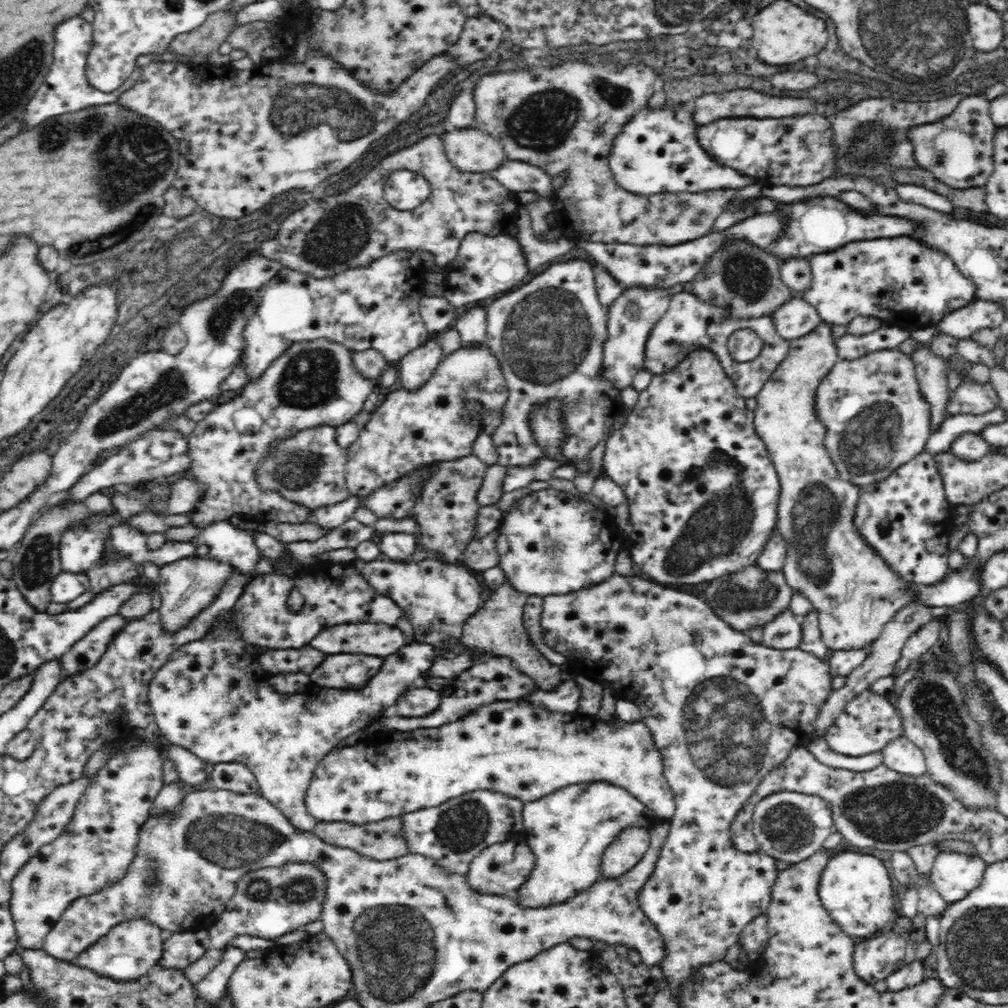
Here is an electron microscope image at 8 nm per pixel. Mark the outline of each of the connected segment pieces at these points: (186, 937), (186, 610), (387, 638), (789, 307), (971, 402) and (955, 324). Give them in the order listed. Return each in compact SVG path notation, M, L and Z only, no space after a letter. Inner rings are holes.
M195 929L165 936L163 950L157 966L182 969L196 962L211 948L211 938L206 929Z
M196 556L160 567L160 583L157 584L157 591L162 597L162 604L158 609L162 631L169 635L170 632L178 632L181 628L188 627L202 610L218 598L229 580L237 573L238 570L232 565Z
M360 622L338 624L323 629L309 645L324 654L369 653L390 656L406 644L405 635L397 626L385 623Z
M801 295L787 300L771 316L776 323L777 332L782 337L788 337L791 342L793 339L806 336L822 323L816 308Z
M961 380L956 390L950 394L947 416L954 414L973 414L980 416L998 408L999 396L990 381L986 383L972 382L972 380Z
M973 300L968 306L950 312L936 324L940 334L957 339L968 339L980 328L996 327L1005 327L1002 306L982 300Z

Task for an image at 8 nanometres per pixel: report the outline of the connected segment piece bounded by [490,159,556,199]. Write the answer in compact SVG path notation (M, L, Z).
M506 159L500 168L490 172L502 186L518 192L534 192L540 197L550 197L556 193L552 177L538 165Z

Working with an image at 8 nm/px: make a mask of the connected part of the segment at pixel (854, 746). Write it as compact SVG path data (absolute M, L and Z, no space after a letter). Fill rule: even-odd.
M869 690L854 696L823 733L828 746L834 752L846 756L880 753L888 743L902 735L902 719L900 713L896 712L896 706L892 706L886 698L880 698Z

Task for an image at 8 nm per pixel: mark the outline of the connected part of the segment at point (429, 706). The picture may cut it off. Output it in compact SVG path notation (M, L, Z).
M411 687L402 694L395 710L404 717L421 717L434 712L442 700L441 692L427 687Z

